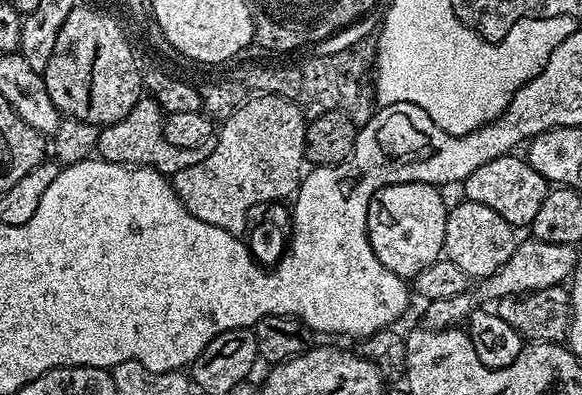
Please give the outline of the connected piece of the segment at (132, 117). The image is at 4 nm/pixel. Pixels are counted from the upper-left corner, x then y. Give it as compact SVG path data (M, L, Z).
M143 97L136 101L136 105L132 105L132 109L128 109L126 116L120 117L120 121L109 123L99 130L97 154L110 163L123 163L125 167L150 167L161 175L172 177L180 173L180 169L200 165L204 157L213 153L214 144L215 140L209 139L196 149L179 149L177 145L172 145L172 141L164 137L164 112L161 104L154 98Z

